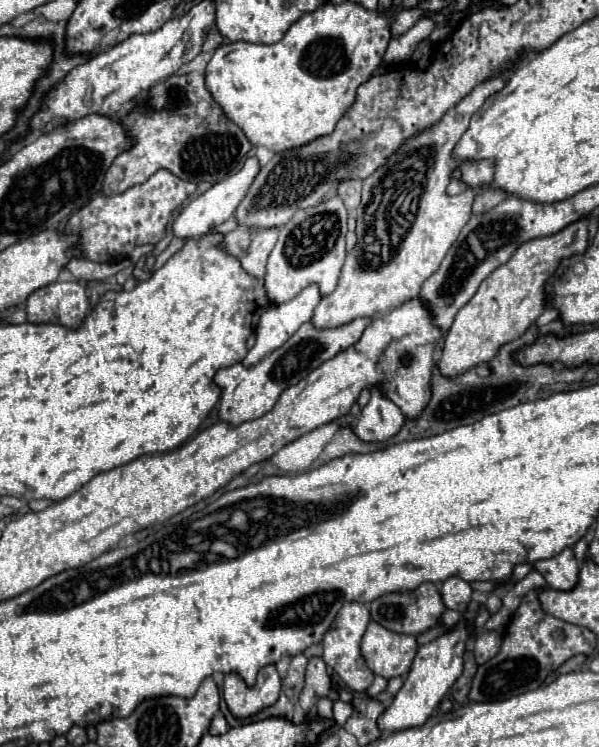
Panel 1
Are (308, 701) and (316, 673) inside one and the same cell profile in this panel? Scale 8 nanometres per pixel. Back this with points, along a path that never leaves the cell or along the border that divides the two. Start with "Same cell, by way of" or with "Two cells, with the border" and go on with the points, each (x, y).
Same cell, by way of (307, 699)

